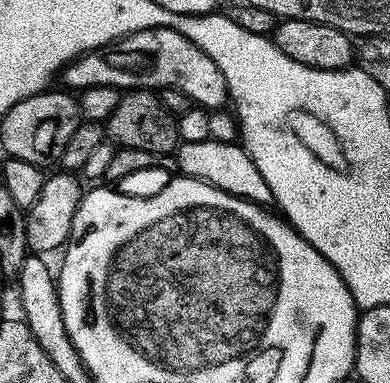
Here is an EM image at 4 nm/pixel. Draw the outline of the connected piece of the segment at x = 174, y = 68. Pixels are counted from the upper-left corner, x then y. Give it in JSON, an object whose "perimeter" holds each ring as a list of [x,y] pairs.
{"perimeter":[[[150,28],[122,38],[98,50],[90,50],[72,59],[62,71],[63,85],[69,91],[96,90],[99,86],[113,86],[116,92],[129,90],[176,89],[184,93],[189,103],[195,104],[208,112],[215,112],[223,102],[229,101],[228,85],[214,60],[198,48],[180,32],[170,28]]]}

